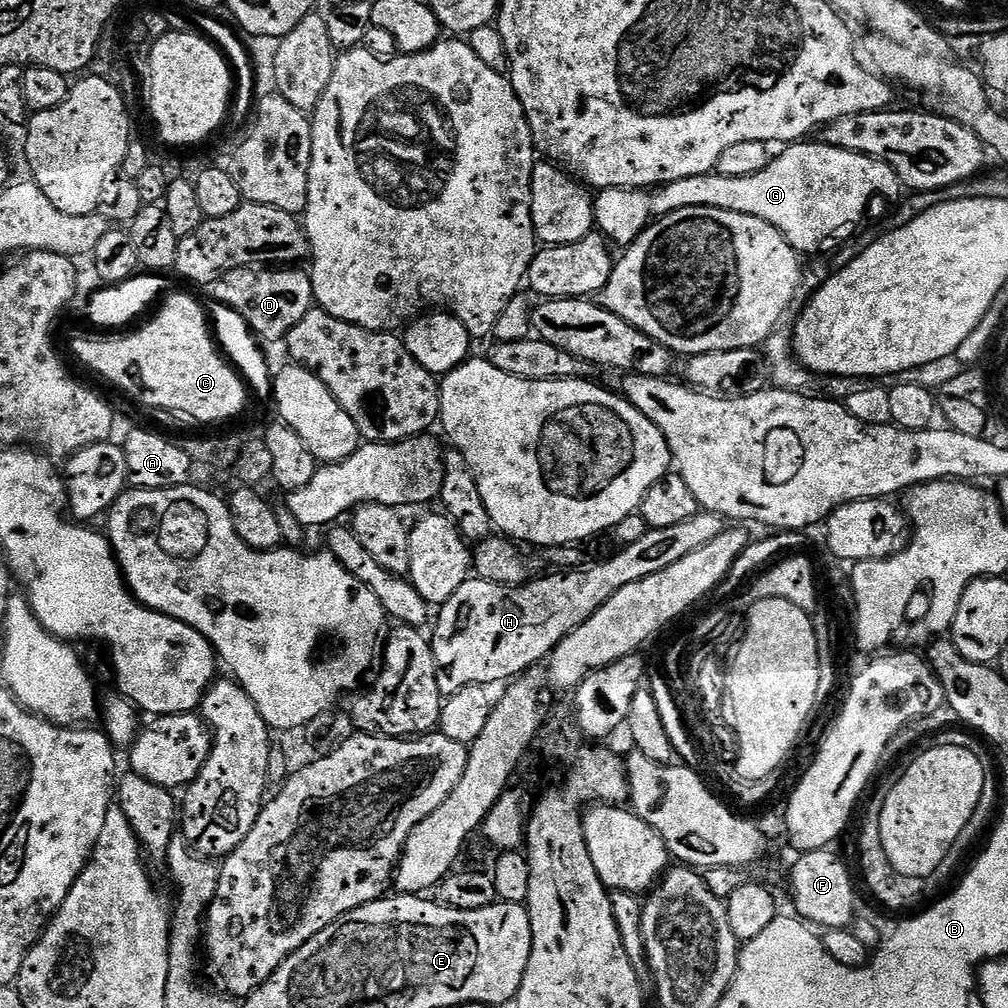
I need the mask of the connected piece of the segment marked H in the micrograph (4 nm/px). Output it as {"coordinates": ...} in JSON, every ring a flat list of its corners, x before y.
{"coordinates":[[700,510,688,521,678,522,665,528,653,528,638,542,625,544,613,560,604,560,593,568,568,570,558,576,556,574,535,582,523,585,505,585,492,583,489,580,470,578,454,592,444,605,439,607,438,620,434,632,430,634,432,653,435,658,435,674,438,677,438,688,441,695,450,697,468,685,482,684,493,686,496,682,509,681,527,673,534,664,547,659,553,649,568,637,578,626,582,626,595,612,622,586,630,586,630,582,638,582,642,578,650,578,650,574,658,574,658,570,666,570,666,566,674,566,678,558,686,558,694,550,706,546,706,542,714,542,718,534,726,529,724,517]]}

